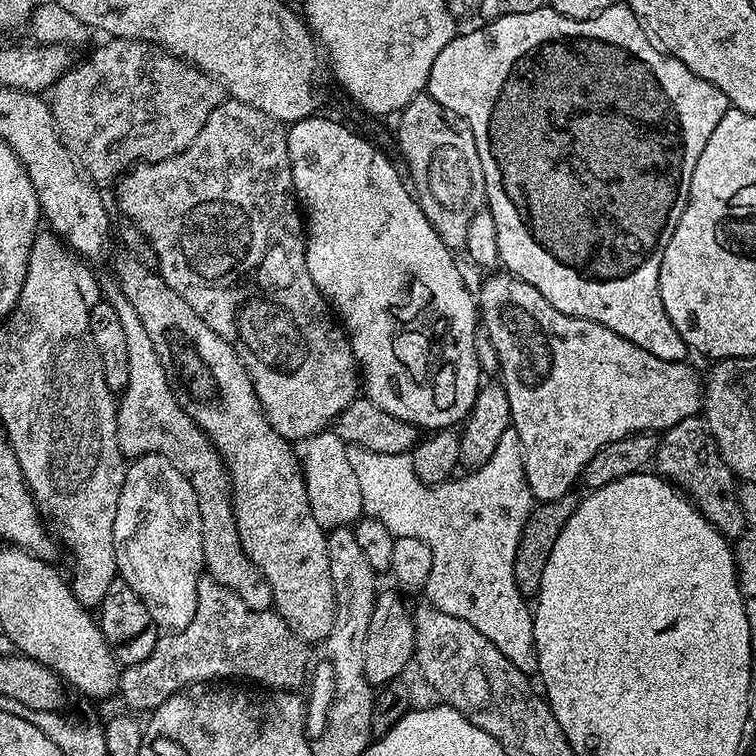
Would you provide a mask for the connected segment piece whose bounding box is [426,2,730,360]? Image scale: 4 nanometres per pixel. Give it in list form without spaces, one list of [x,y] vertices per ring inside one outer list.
[[[613,2],[610,7],[606,10],[602,10],[596,16],[590,17],[589,20],[566,18],[562,14],[555,12],[551,6],[545,6],[532,10],[530,13],[510,14],[509,16],[498,17],[497,20],[490,20],[481,23],[481,25],[481,28],[476,28],[473,32],[461,31],[459,34],[453,36],[452,41],[440,51],[438,58],[434,58],[434,66],[428,75],[426,92],[427,95],[435,98],[444,108],[451,110],[455,116],[461,116],[470,126],[470,130],[474,134],[474,142],[478,146],[478,158],[482,158],[482,174],[488,181],[486,204],[489,209],[494,210],[494,215],[496,217],[498,254],[502,258],[503,267],[508,267],[505,269],[507,269],[511,275],[517,276],[519,280],[526,280],[530,286],[534,286],[538,289],[546,298],[546,302],[550,302],[552,307],[557,308],[559,312],[575,314],[581,316],[584,320],[598,320],[610,330],[614,330],[614,334],[624,336],[627,340],[634,342],[635,344],[640,344],[642,350],[646,350],[650,354],[654,354],[663,360],[680,360],[681,357],[687,357],[684,355],[689,355],[690,350],[687,345],[682,344],[678,330],[673,328],[670,318],[664,313],[662,298],[656,295],[658,257],[662,251],[662,245],[665,243],[666,233],[670,228],[670,221],[673,219],[677,209],[681,207],[682,201],[687,197],[688,191],[690,190],[690,178],[694,174],[694,166],[698,162],[698,154],[702,154],[702,150],[706,146],[710,134],[714,134],[714,126],[718,126],[722,114],[726,114],[729,110],[730,105],[726,98],[726,94],[722,94],[722,90],[718,90],[718,86],[706,82],[701,76],[696,76],[682,61],[676,60],[673,56],[665,55],[665,53],[653,43],[648,33],[644,31],[644,25],[637,20],[636,15],[628,9],[627,3],[624,2]]]

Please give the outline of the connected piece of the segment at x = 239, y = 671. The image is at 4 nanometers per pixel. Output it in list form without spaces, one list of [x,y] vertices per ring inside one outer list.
[[[204,574],[198,582],[198,606],[190,626],[186,626],[180,632],[161,635],[154,650],[150,650],[150,658],[146,658],[140,664],[127,665],[120,674],[118,696],[130,707],[148,714],[162,706],[162,702],[169,700],[175,692],[183,692],[193,684],[232,682],[235,681],[235,676],[240,682],[253,680],[256,683],[253,685],[264,690],[290,692],[299,689],[300,683],[305,683],[308,676],[309,651],[309,645],[296,637],[294,630],[290,630],[290,626],[280,617],[279,612],[259,612],[248,608],[246,602],[242,602],[242,598],[234,594],[234,590],[222,586],[211,576]]]

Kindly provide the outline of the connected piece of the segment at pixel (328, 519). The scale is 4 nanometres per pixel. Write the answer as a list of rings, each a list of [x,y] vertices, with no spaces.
[[[325,430],[310,438],[295,441],[296,460],[304,474],[306,494],[314,518],[325,529],[347,528],[365,515],[362,490],[354,466],[350,466],[349,445],[334,430]]]

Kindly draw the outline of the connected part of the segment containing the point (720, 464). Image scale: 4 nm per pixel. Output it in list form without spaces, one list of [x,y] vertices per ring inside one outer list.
[[[699,417],[683,419],[682,422],[676,423],[661,435],[654,457],[654,468],[657,475],[682,489],[701,514],[729,541],[738,540],[747,531],[745,514],[742,513],[741,504],[736,500],[736,477],[726,466],[724,459],[720,456],[719,448],[714,443],[712,436],[708,434],[707,425]]]

